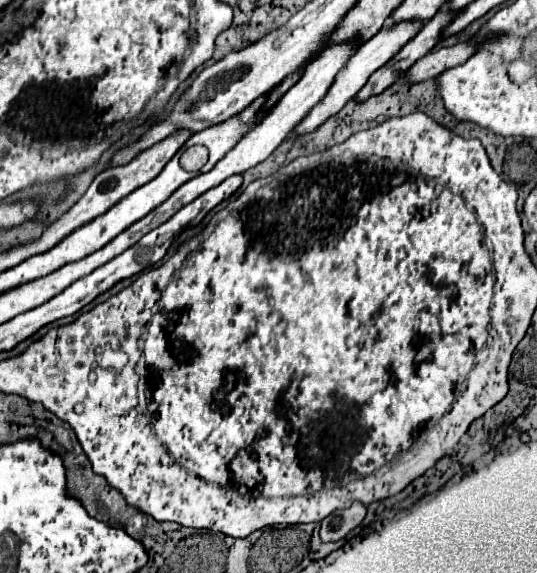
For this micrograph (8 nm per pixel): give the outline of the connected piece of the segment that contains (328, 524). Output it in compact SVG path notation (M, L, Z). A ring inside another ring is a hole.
M352 503L348 509L338 509L322 521L320 539L322 541L340 541L354 527L358 527L364 521L364 517L366 517L366 507L362 503Z

